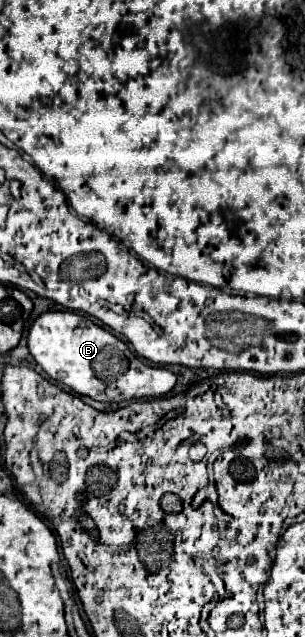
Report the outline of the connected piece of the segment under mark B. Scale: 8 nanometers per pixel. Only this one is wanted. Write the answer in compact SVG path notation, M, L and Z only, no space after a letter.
M74 311L42 313L30 327L28 349L34 361L50 375L50 379L94 401L120 403L142 397L164 397L176 385L174 373L164 367L144 363L122 339L94 325L86 315Z

